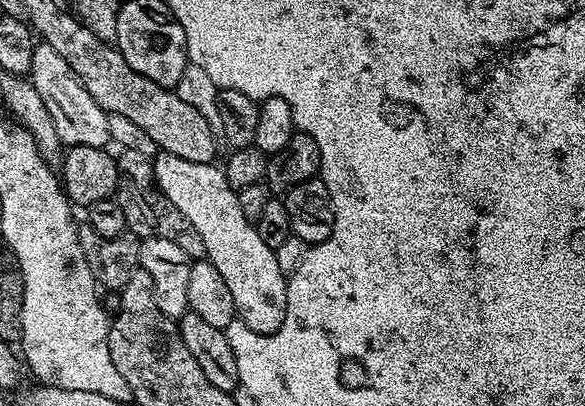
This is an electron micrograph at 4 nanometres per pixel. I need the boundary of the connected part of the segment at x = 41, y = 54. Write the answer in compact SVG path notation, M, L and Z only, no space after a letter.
M40 42L33 47L32 61L30 62L30 79L34 89L38 90L38 95L42 98L42 103L46 106L47 113L53 119L58 138L64 146L68 148L73 148L74 146L109 147L109 113L104 112L102 106L98 106L98 102L94 102L94 98L90 98L90 90L86 90L86 86L82 86L82 82L74 74L74 70L70 70L70 66L66 66L65 60L58 55L58 50L54 50L54 46Z

